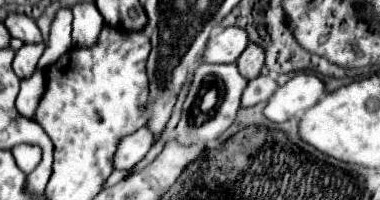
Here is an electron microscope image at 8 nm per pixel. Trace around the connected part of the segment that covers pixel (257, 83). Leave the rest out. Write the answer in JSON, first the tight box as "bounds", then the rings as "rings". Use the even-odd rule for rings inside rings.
{"bounds":[241,76,277,106],"rings":[[[257,76],[249,82],[249,86],[243,92],[241,106],[255,106],[259,102],[265,102],[271,98],[271,94],[277,90],[277,82],[269,76]]]}

